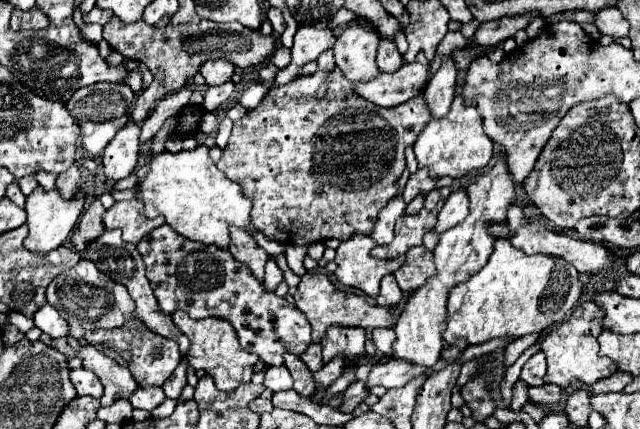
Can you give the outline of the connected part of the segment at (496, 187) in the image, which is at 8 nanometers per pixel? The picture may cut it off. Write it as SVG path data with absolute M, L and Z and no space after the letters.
M505 156L487 174L475 178L469 184L467 192L469 192L469 200L471 200L469 216L463 222L459 222L457 226L453 226L451 230L443 232L437 248L433 250L437 274L433 278L429 278L429 282L425 286L421 286L417 292L413 292L413 296L405 304L397 324L393 328L397 334L397 340L393 344L395 358L403 358L403 360L409 360L419 366L433 366L439 360L441 348L443 348L441 334L445 332L445 318L447 318L445 304L447 304L449 290L453 286L465 282L465 278L479 272L487 264L489 254L493 252L493 244L495 244L495 238L487 232L487 228L489 228L489 224L505 222L507 208L509 208L511 200L515 198L515 186L513 186L513 178L507 170Z

